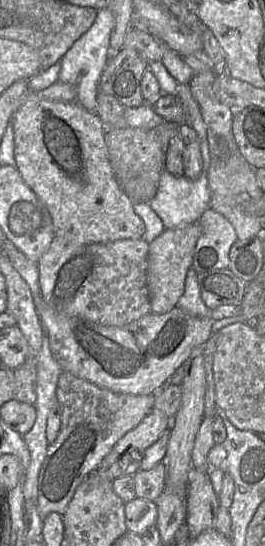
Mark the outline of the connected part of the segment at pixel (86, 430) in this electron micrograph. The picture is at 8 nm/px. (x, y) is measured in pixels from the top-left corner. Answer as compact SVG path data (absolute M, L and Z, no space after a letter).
M64 370L57 382L56 398L62 407L61 427L55 441L47 447L38 476L37 510L43 520L51 512L61 515L66 512L82 481L94 473L114 445L154 408L154 394L113 392Z

